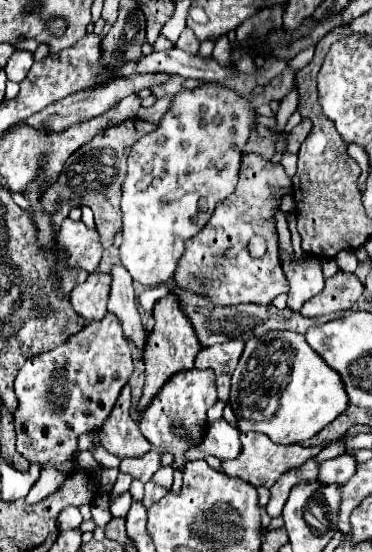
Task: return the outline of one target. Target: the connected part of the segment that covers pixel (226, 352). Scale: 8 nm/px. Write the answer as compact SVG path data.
M228 340L224 344L202 348L202 352L194 360L194 368L214 370L220 400L228 400L230 378L232 378L232 372L234 372L236 364L238 364L238 358L240 358L242 350L244 350L242 340Z

